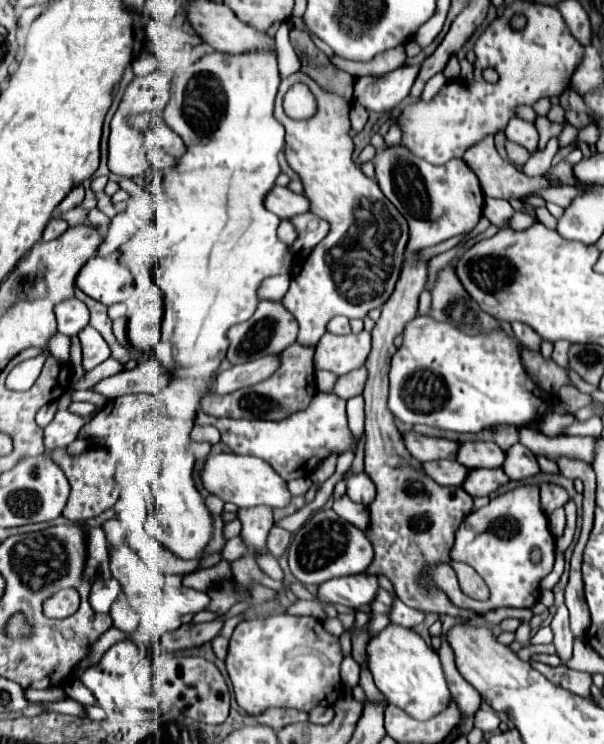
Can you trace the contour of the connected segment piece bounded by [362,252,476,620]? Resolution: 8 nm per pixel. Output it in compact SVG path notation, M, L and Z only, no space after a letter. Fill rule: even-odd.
M408 252L402 274L398 278L398 286L394 294L388 298L388 302L382 306L382 314L372 330L372 352L366 360L368 380L362 392L366 402L364 472L376 484L376 498L368 506L370 524L366 530L366 536L374 546L374 560L368 566L366 574L386 576L392 582L396 596L410 608L472 620L476 618L476 614L470 614L470 610L458 610L458 606L450 606L450 600L446 598L446 594L442 594L442 590L434 590L434 586L422 582L428 566L450 562L454 534L464 516L470 514L472 498L458 486L448 488L436 484L422 470L422 464L414 462L414 458L406 450L400 430L394 424L394 416L386 406L390 358L398 350L394 346L394 336L402 334L406 322L416 318L418 296L424 290L426 282L428 262L418 258L418 252Z

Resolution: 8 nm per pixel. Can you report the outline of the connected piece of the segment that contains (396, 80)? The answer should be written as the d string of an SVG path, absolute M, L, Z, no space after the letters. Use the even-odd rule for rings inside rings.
M404 66L384 76L364 76L356 80L354 100L372 112L388 112L408 94L418 76L418 66Z

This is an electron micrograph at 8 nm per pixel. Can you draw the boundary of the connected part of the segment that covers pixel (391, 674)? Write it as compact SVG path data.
M390 624L378 634L378 638L374 636L372 642L368 642L366 650L374 684L384 694L388 704L402 708L416 720L434 718L436 714L446 710L446 706L450 706L452 694L440 664L440 656L414 630Z

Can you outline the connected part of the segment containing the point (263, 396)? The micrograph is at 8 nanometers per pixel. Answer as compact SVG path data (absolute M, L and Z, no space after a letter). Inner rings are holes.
M292 344L278 356L280 366L270 378L266 378L254 386L226 394L226 396L218 396L218 394L210 392L206 396L206 400L202 402L202 410L210 416L262 418L262 420L282 420L282 418L288 418L288 414L306 410L306 406L310 406L310 402L316 394L312 356L314 356L314 348L304 348L300 344Z

